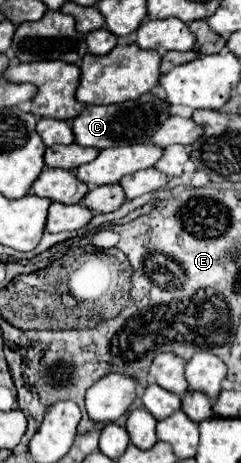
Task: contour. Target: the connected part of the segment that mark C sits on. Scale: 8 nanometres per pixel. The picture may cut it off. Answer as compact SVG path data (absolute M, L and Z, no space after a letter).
M145 94L135 102L127 104L111 104L111 106L87 106L73 122L71 130L75 136L75 144L83 148L109 148L117 144L137 144L137 142L149 142L155 128L159 128L159 122L163 122L169 116L169 106L163 98L155 98L153 94Z

